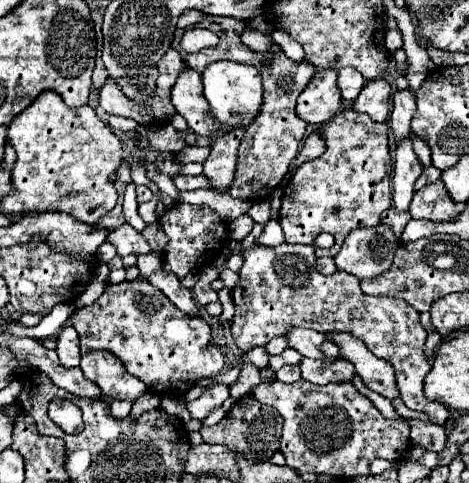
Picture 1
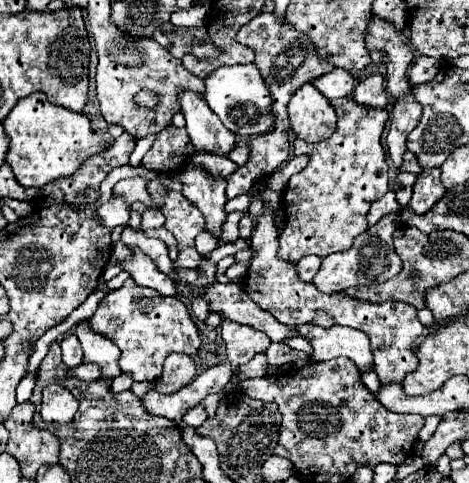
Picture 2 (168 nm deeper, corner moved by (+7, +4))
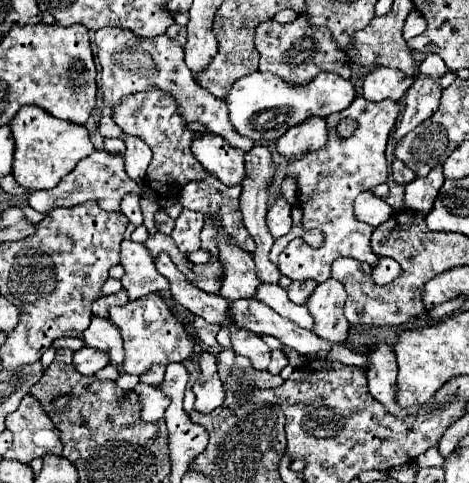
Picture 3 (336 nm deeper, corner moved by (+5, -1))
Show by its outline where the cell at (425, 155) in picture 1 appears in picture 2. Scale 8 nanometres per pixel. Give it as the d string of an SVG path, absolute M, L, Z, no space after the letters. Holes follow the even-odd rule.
M407 151L405 153L405 157L403 157L403 171L409 171L409 173L421 173L423 169L421 169L421 165L419 165L419 161L417 161L417 157L411 153L411 151Z

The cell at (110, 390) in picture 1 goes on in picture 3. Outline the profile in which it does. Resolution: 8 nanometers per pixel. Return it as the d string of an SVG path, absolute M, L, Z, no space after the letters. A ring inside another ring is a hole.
M93 316L89 328L83 332L83 340L91 348L107 352L111 356L111 364L121 366L121 362L123 362L123 338L121 338L119 328L111 320Z

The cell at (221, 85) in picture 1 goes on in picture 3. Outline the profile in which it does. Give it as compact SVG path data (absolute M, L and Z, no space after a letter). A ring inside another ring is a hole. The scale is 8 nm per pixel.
M253 72L235 82L227 96L229 118L235 130L251 140L277 140L289 128L305 122L311 116L327 118L345 110L355 98L353 84L339 74L321 72L309 84L289 84L271 72Z

